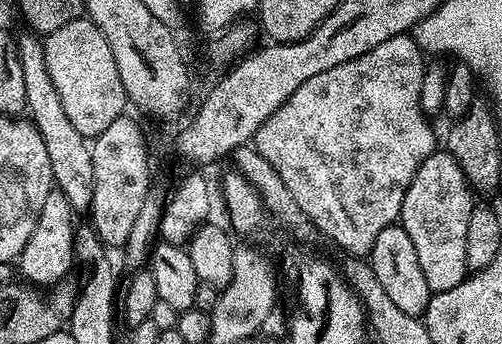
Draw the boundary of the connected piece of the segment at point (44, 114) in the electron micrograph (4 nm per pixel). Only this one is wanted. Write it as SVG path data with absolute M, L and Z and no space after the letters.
M27 34L17 39L18 59L22 64L23 81L26 86L27 115L36 129L42 134L42 142L46 142L46 154L50 154L52 183L66 194L66 202L70 202L73 213L87 213L92 207L94 198L94 158L89 137L78 134L78 130L70 123L66 109L62 106L62 98L58 98L58 90L54 90L54 81L50 78L50 70L46 68L44 42L39 35Z

